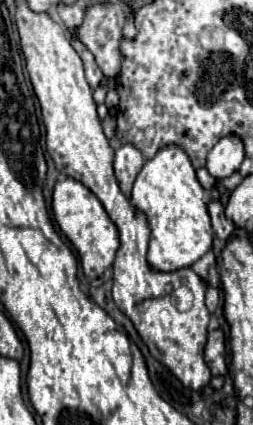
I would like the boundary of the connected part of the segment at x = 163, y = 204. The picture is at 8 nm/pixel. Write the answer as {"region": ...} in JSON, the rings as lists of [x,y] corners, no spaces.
{"region":[[[162,147],[138,173],[130,197],[132,205],[146,213],[150,225],[148,263],[158,271],[176,271],[194,265],[212,247],[212,227],[206,193],[196,179],[188,155],[176,147]]]}

